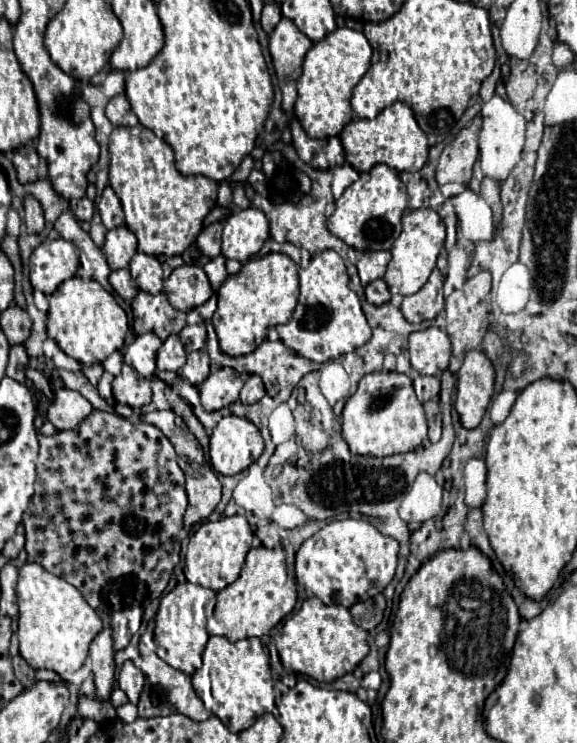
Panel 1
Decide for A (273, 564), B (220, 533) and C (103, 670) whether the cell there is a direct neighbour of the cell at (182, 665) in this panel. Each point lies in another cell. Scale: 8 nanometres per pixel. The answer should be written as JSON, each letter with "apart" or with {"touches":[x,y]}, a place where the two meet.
{"A":{"touches":[210,615]},"B":{"touches":[202,586]},"C":"apart"}

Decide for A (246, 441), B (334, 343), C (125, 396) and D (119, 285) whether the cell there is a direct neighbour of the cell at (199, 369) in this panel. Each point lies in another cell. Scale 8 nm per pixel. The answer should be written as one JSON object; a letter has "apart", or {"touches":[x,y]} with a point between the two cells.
{"A":"apart","B":"apart","C":"apart","D":"apart"}

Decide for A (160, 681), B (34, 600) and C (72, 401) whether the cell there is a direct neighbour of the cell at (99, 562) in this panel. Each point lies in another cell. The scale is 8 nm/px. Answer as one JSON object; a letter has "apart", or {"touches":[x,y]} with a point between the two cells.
{"A":"apart","B":{"touches":[72,585]},"C":{"touches":[77,425]}}

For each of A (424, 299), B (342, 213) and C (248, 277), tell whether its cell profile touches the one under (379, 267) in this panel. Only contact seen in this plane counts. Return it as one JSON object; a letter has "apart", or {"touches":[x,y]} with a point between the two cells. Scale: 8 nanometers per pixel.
{"A":"apart","B":{"touches":[374,250]},"C":"apart"}

